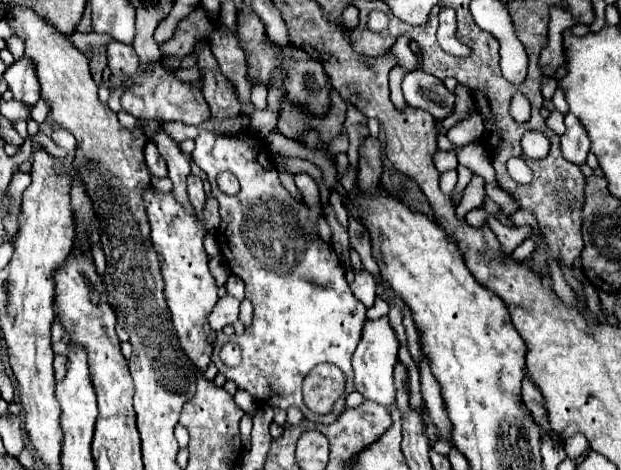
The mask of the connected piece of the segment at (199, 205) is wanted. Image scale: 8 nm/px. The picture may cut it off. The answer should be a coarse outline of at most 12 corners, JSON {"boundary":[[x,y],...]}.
{"boundary":[[187,178],[189,202],[203,212],[205,196],[201,178]]}

